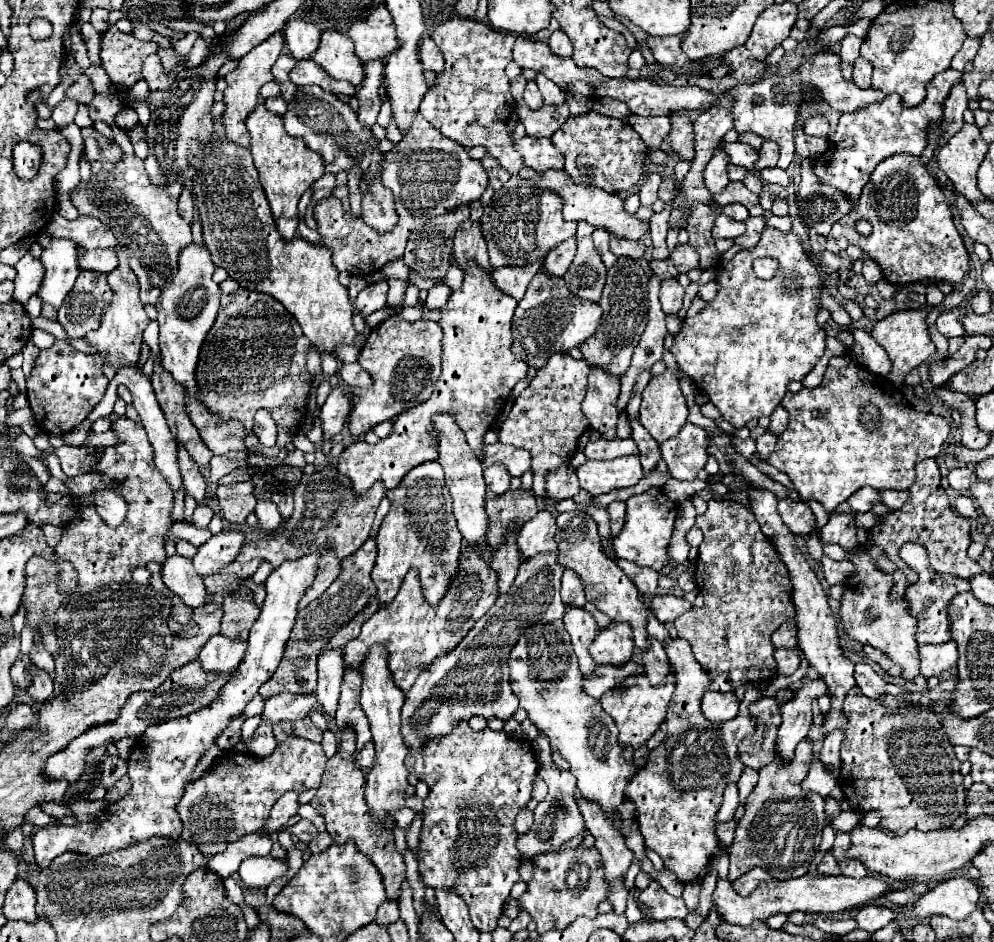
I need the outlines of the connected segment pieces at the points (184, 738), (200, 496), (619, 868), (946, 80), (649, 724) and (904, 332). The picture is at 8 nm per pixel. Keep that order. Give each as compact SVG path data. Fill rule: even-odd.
M324 548L300 560L288 560L268 576L266 580L268 594L262 612L250 630L248 650L244 654L244 660L236 668L234 678L230 678L228 684L220 690L218 700L212 702L212 706L192 712L186 718L166 720L148 726L148 730L136 740L132 754L128 758L128 776L132 780L132 788L122 800L106 806L106 810L92 822L74 824L74 826L50 824L46 828L40 828L32 836L36 864L40 868L46 868L56 856L64 852L102 856L108 852L128 848L136 842L144 842L154 836L172 838L172 840L180 838L182 822L176 812L176 802L180 802L184 794L184 786L190 782L190 774L196 768L200 756L214 744L214 740L222 734L222 730L230 724L230 720L242 714L242 710L258 692L258 688L276 672L296 620L296 612L298 612L296 606L316 576L318 558L322 552Z
M178 444L178 466L180 466L180 474L182 474L186 494L192 494L198 504L204 504L206 502L204 500L206 482L204 482L200 470L198 470L196 462L192 462L192 458L188 458L188 452L180 444Z
M578 788L574 790L574 796L588 832L596 838L596 848L604 862L606 880L610 882L608 900L612 902L616 914L624 914L628 900L628 890L624 888L624 872L634 860L634 854L626 848L620 830L616 830L616 826L612 826L612 822L600 814L600 806L596 806L596 802L588 802L588 798L584 798Z
M952 68L944 70L942 74L936 74L932 82L926 88L926 100L920 102L918 106L906 108L900 102L898 94L888 94L884 102L872 104L864 110L858 110L854 114L842 114L838 128L830 140L830 148L816 158L814 162L814 172L824 184L836 186L842 192L846 192L854 204L858 204L860 192L864 184L868 182L872 170L888 156L908 152L914 156L920 156L922 150L928 144L928 130L936 126L942 118L942 108L944 108L944 98L948 98L950 88L962 78L962 72L956 72Z
M672 670L668 674L668 678L659 686L652 686L646 678L646 674L636 674L636 678L628 678L628 690L624 690L624 694L604 694L604 698L600 698L602 708L614 718L618 730L620 730L620 744L632 746L632 748L640 748L644 746L644 742L648 738L652 738L652 734L660 728L660 724L666 718L666 706L670 702L676 680L672 676Z
M922 308L918 310L902 310L902 312L894 312L882 320L878 320L872 328L872 338L886 350L890 362L892 362L892 370L888 374L888 378L896 384L896 386L902 386L904 384L904 378L906 374L920 366L922 362L926 362L934 352L936 352L936 346L934 342L930 340L928 336L928 326L926 326L926 312Z

